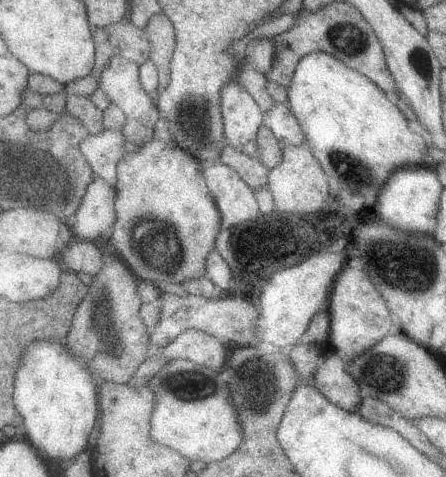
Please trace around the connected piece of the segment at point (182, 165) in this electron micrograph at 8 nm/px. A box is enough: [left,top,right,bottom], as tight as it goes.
[111,141,223,289]

